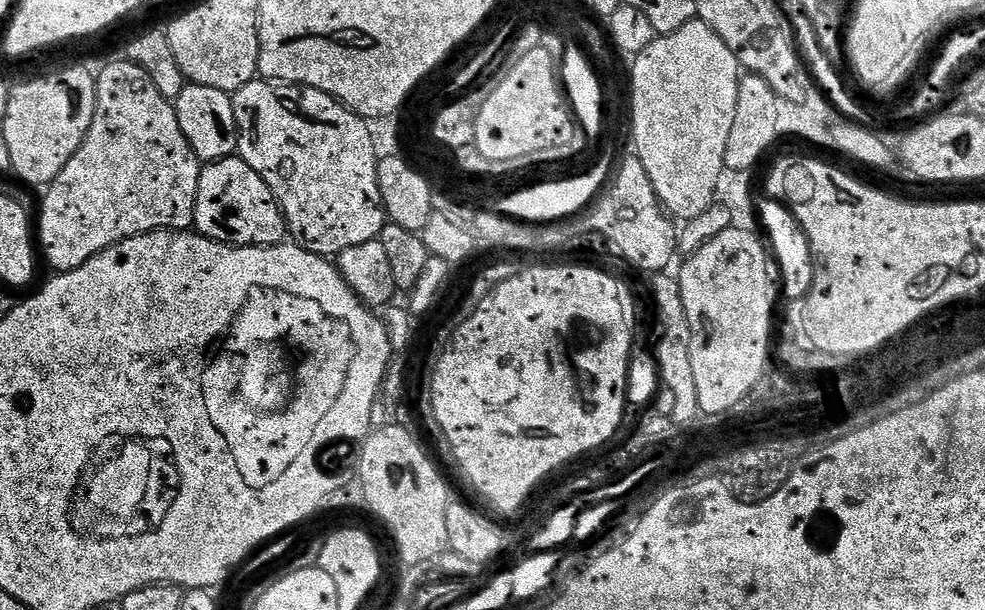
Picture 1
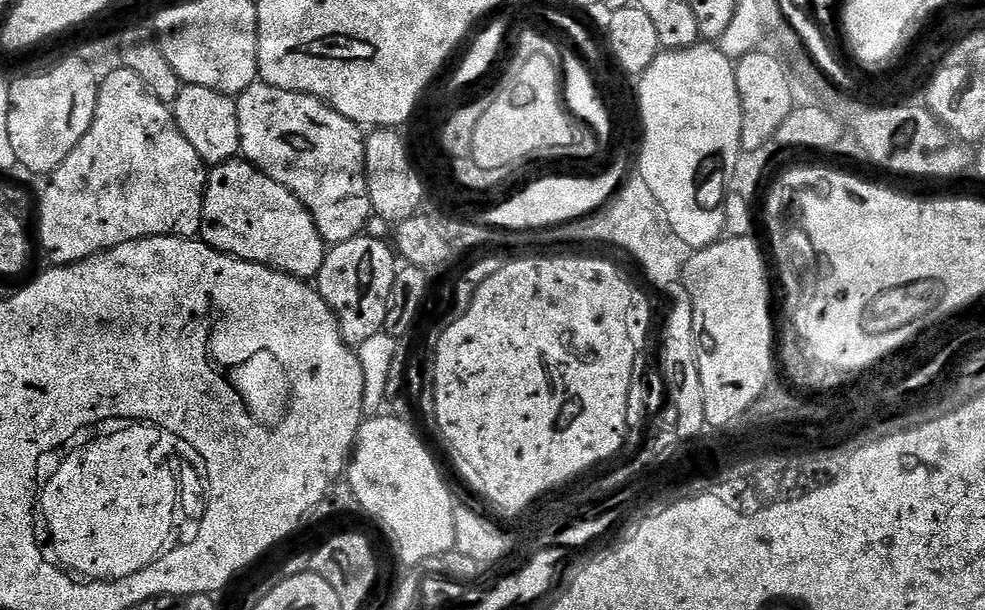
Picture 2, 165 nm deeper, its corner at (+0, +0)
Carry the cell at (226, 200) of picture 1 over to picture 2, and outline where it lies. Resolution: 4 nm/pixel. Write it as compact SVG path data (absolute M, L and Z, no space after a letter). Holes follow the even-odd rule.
M243 158L217 164L209 171L200 236L228 256L266 264L305 282L315 281L326 251L314 218L299 198Z

